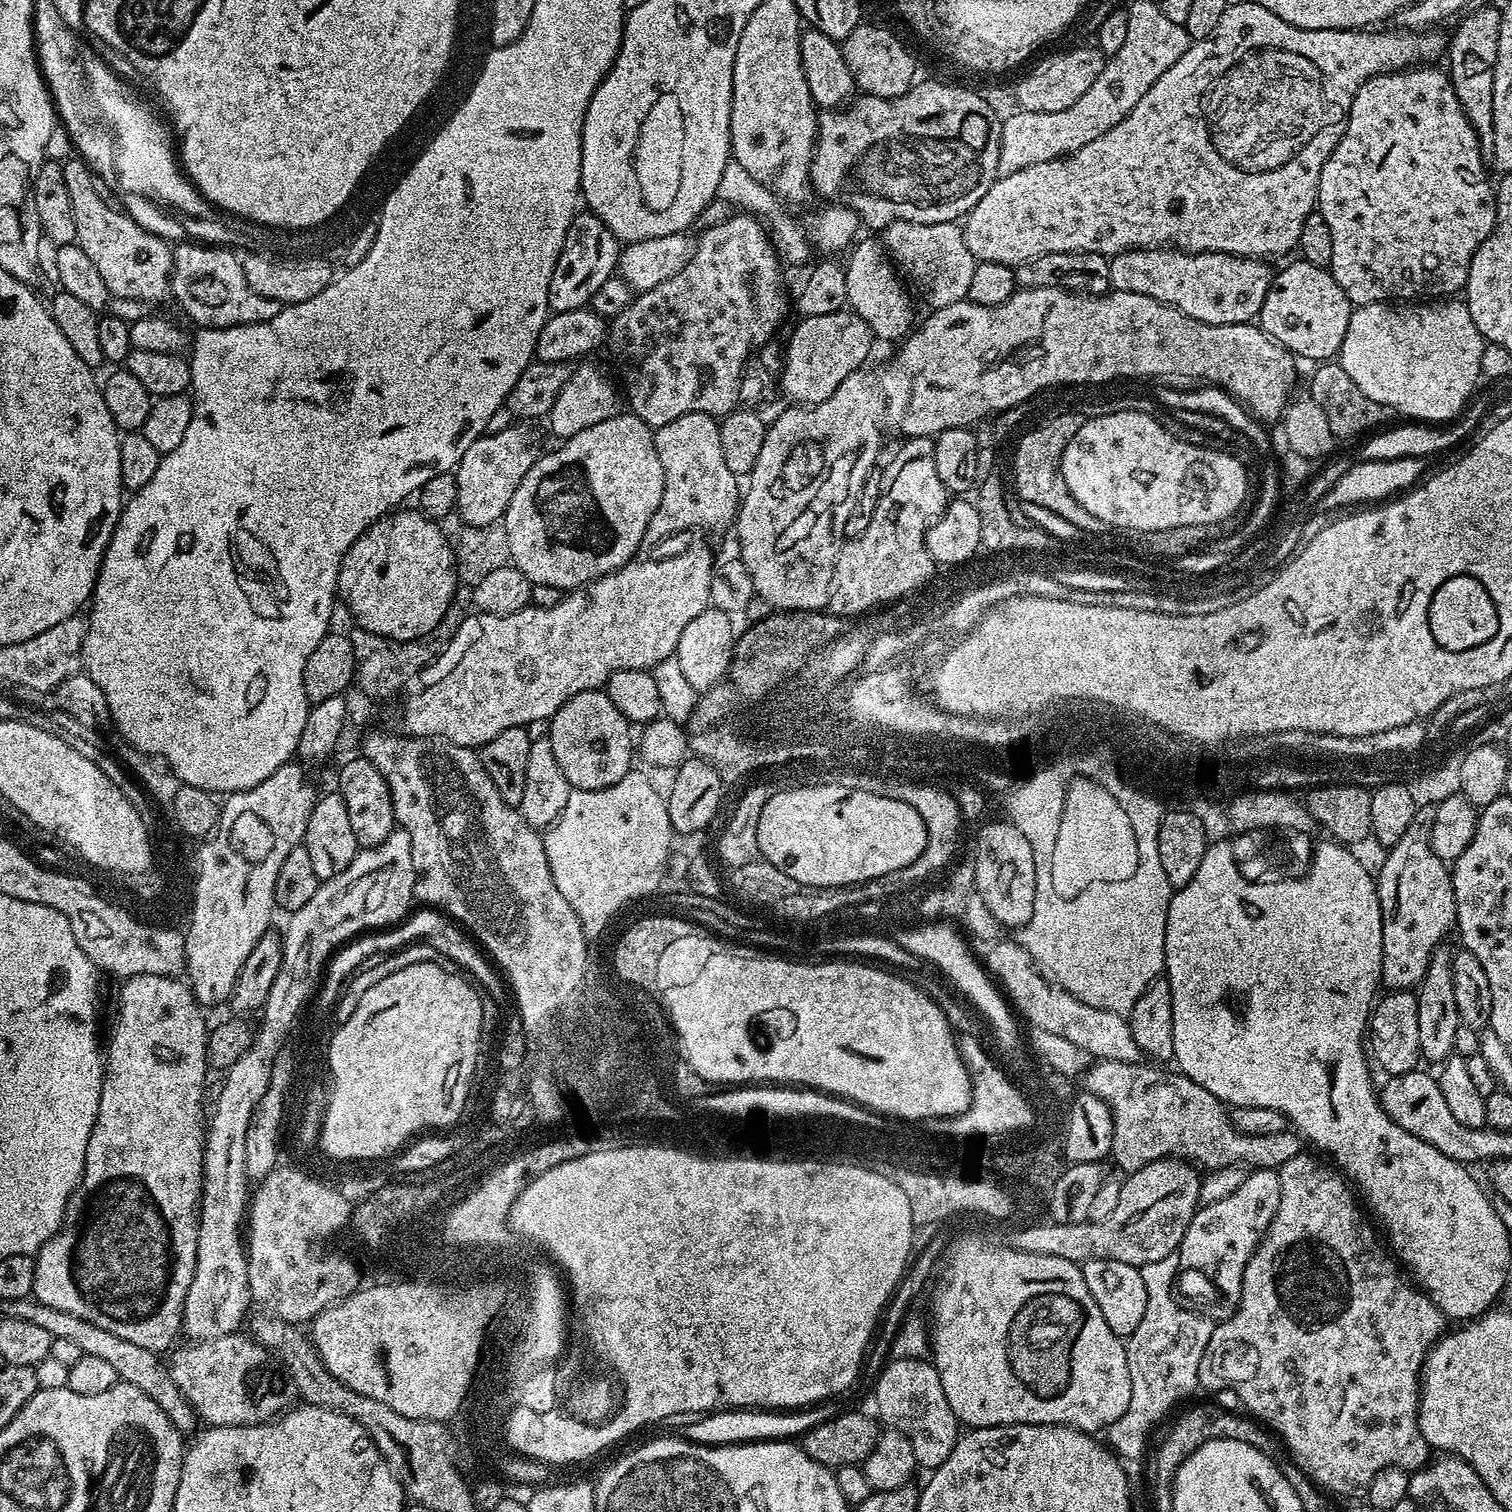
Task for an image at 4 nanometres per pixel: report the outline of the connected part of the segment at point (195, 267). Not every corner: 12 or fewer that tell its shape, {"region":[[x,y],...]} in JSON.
{"region":[[184,242],[170,296],[205,328],[270,322],[241,257]]}

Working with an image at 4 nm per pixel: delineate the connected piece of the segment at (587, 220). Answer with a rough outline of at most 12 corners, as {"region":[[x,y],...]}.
{"region":[[577,211],[550,274],[549,309],[591,305],[621,241]]}

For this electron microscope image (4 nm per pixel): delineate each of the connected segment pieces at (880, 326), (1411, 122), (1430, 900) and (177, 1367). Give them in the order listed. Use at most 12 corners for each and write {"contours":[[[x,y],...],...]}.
{"contours":[[[883,243],[845,263],[847,305],[879,341],[915,325],[912,298]],[[1447,71],[1354,94],[1316,208],[1353,306],[1448,298],[1496,225]],[[1435,807],[1375,877],[1388,990],[1412,990],[1456,926]],[[247,1335],[185,1343],[168,1372],[205,1425],[285,1411],[268,1349]]]}

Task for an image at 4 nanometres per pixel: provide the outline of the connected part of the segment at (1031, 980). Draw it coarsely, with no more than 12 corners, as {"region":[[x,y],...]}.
{"region":[[1015,939],[987,971],[1031,1027],[1092,1058],[1141,1059],[1121,1013],[1074,998]]}

